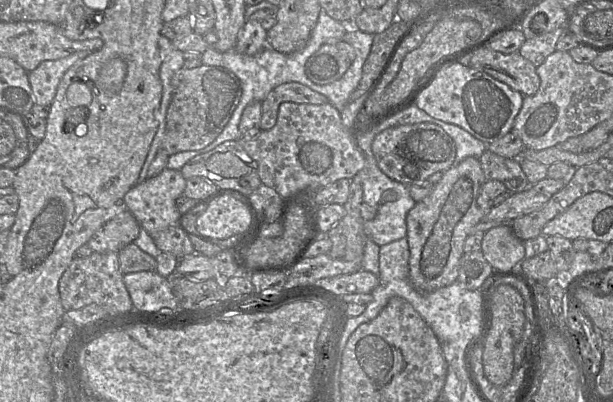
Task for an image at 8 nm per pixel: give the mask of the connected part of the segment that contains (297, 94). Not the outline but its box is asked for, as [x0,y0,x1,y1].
[261,83,328,130]

